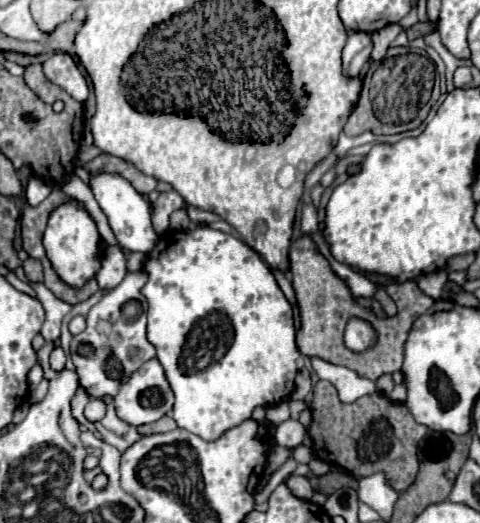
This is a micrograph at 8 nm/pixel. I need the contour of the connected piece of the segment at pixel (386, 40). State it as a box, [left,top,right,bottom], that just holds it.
[370,24,404,62]

